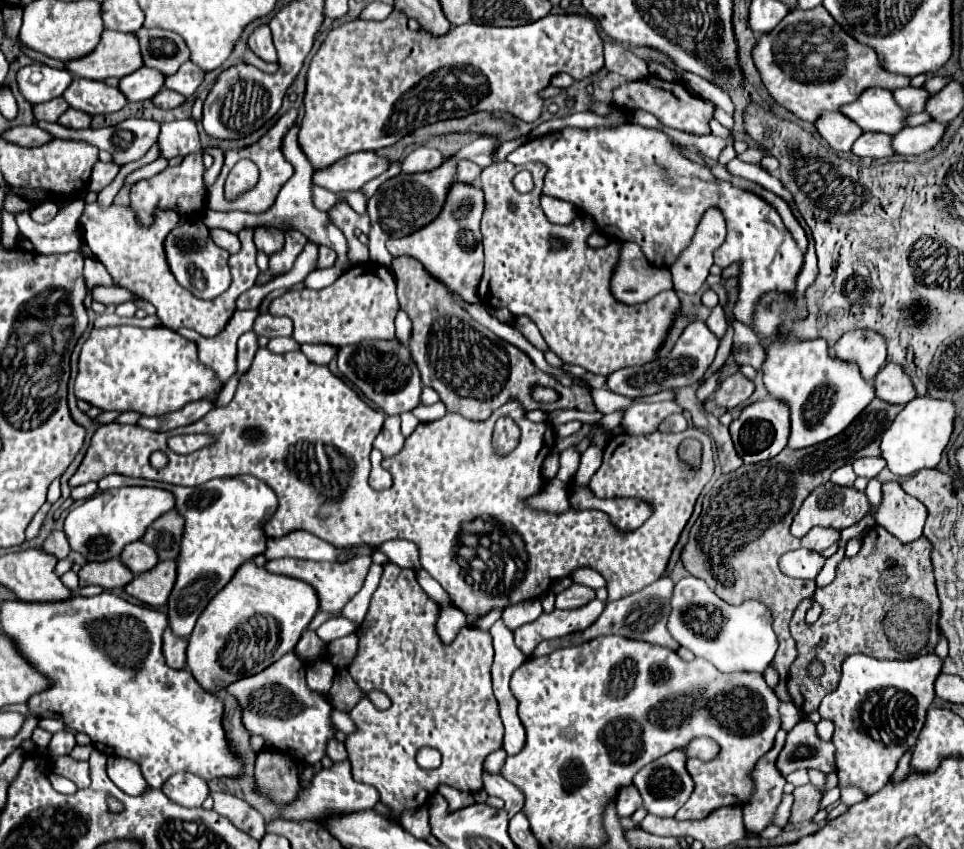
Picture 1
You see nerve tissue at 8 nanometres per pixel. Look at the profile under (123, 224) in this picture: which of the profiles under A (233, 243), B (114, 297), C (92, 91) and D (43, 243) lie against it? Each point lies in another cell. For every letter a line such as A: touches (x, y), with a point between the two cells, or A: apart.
A: touches (241, 245)
B: touches (126, 289)
C: apart
D: touches (79, 215)

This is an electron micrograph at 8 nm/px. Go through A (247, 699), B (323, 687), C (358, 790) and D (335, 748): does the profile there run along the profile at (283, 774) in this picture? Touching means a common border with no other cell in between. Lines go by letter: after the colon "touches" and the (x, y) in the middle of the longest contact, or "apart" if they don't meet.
A: touches (284, 753)
B: apart
C: touches (294, 798)
D: apart

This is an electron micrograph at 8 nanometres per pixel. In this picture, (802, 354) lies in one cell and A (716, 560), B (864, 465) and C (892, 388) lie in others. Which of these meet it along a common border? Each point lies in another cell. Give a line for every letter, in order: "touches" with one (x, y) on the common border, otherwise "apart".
A: touches (832, 436)
B: apart
C: touches (874, 389)

